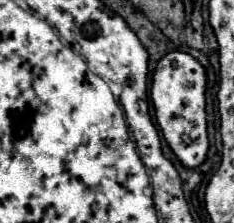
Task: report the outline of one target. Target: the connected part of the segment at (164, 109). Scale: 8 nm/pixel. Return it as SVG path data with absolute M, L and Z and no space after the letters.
M169 52L157 62L151 80L151 100L157 124L173 154L189 168L197 168L207 154L207 118L205 118L205 68L185 52Z

